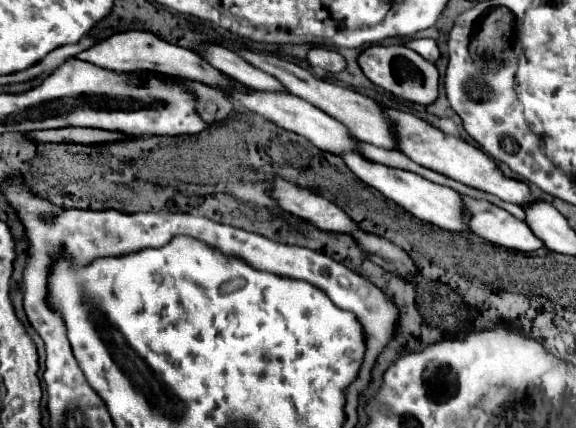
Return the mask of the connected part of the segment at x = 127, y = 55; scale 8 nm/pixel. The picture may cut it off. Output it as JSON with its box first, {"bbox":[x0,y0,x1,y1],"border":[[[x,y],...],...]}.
{"bbox":[76,31,250,101],"border":[[[126,31],[126,33],[114,33],[112,37],[96,43],[94,47],[82,51],[76,55],[82,61],[88,61],[92,65],[98,65],[102,69],[110,69],[110,71],[156,71],[156,73],[166,73],[172,77],[180,77],[180,79],[190,79],[190,81],[200,81],[202,85],[220,89],[224,95],[228,95],[228,99],[232,101],[232,91],[240,91],[240,93],[250,93],[250,87],[240,85],[240,81],[232,81],[228,75],[218,73],[218,69],[214,69],[212,65],[208,65],[208,61],[204,61],[202,55],[186,49],[186,47],[178,47],[172,45],[164,39],[160,39],[158,35],[150,33],[150,31]]]}

